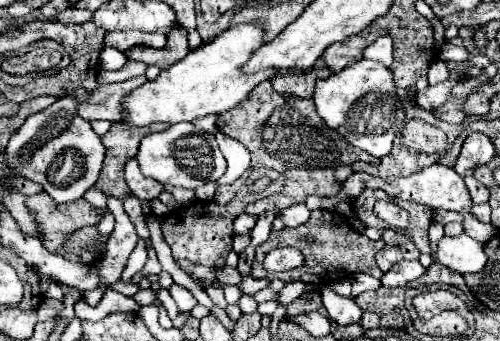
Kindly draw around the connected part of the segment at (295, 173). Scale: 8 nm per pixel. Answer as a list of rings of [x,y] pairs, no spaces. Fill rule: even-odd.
[[[265,80],[259,86],[255,86],[247,100],[239,102],[235,108],[219,114],[217,128],[229,136],[241,142],[249,154],[251,154],[251,167],[239,179],[232,184],[219,186],[215,200],[219,204],[227,204],[245,183],[249,173],[255,166],[267,166],[273,170],[279,170],[279,174],[285,176],[285,186],[279,194],[273,194],[271,198],[263,198],[259,202],[253,202],[245,208],[249,214],[261,214],[261,212],[281,212],[293,204],[303,204],[307,196],[335,196],[341,188],[341,184],[335,182],[335,168],[341,164],[353,164],[357,160],[377,166],[379,160],[369,156],[367,152],[351,146],[343,136],[337,136],[335,130],[327,128],[323,120],[319,120],[315,112],[315,104],[311,98],[287,98],[277,94],[271,88],[271,82]]]

